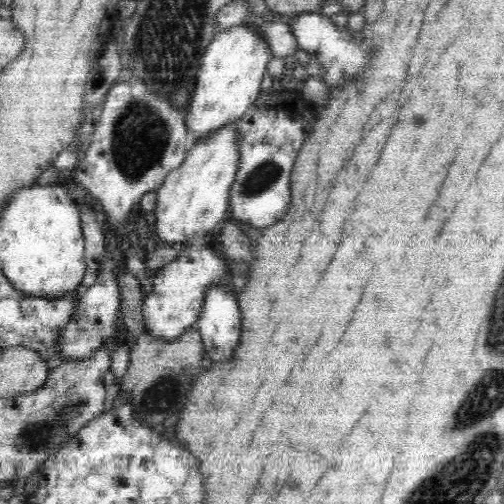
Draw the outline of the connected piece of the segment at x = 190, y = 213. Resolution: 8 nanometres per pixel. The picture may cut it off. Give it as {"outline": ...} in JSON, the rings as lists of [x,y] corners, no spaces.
{"outline":[[[234,124],[226,125],[210,138],[196,142],[186,153],[182,164],[171,170],[156,190],[156,232],[162,240],[182,246],[200,244],[206,234],[224,220],[230,206],[231,184],[238,172],[238,158]]]}

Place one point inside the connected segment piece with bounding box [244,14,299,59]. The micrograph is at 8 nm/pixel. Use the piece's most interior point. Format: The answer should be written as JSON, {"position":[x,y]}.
{"position":[277,34]}

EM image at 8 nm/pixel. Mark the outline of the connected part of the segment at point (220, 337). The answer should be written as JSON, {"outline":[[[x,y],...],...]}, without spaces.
{"outline":[[[208,288],[206,296],[203,296],[203,308],[195,328],[201,335],[201,342],[206,348],[206,354],[218,362],[238,346],[238,322],[242,322],[240,306],[236,302],[236,296],[230,292],[224,292],[222,288]]]}

